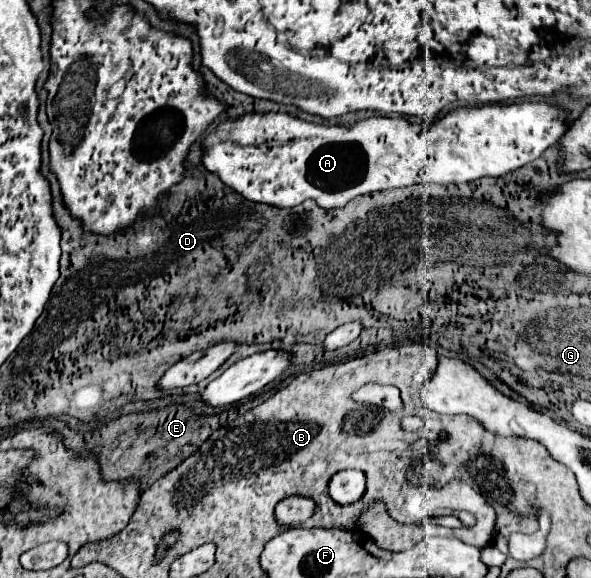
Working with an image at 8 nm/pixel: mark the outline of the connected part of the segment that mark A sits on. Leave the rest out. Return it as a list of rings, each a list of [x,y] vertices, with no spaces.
[[[524,101],[521,104],[485,104],[485,106],[459,106],[455,110],[451,110],[447,116],[443,116],[437,122],[431,124],[411,124],[403,118],[381,118],[381,116],[373,116],[373,118],[365,118],[365,120],[357,120],[351,126],[341,126],[341,124],[333,124],[333,126],[323,126],[323,124],[315,124],[315,122],[305,122],[293,114],[283,114],[283,112],[247,112],[239,118],[227,118],[225,122],[221,122],[205,140],[203,140],[203,166],[205,170],[213,172],[219,176],[219,180],[229,186],[231,190],[235,190],[237,194],[241,194],[245,200],[249,202],[261,202],[261,204],[269,204],[269,206],[277,206],[277,208],[293,208],[301,202],[305,202],[307,198],[315,200],[319,204],[319,208],[323,210],[337,210],[343,208],[347,202],[351,202],[357,196],[365,196],[365,194],[373,194],[373,192],[381,192],[381,190],[391,190],[391,188],[405,188],[411,184],[453,184],[453,182],[471,182],[477,178],[497,178],[503,176],[507,172],[513,172],[533,160],[537,160],[549,146],[557,144],[565,132],[569,130],[569,112],[561,106],[553,106],[547,102]]]

